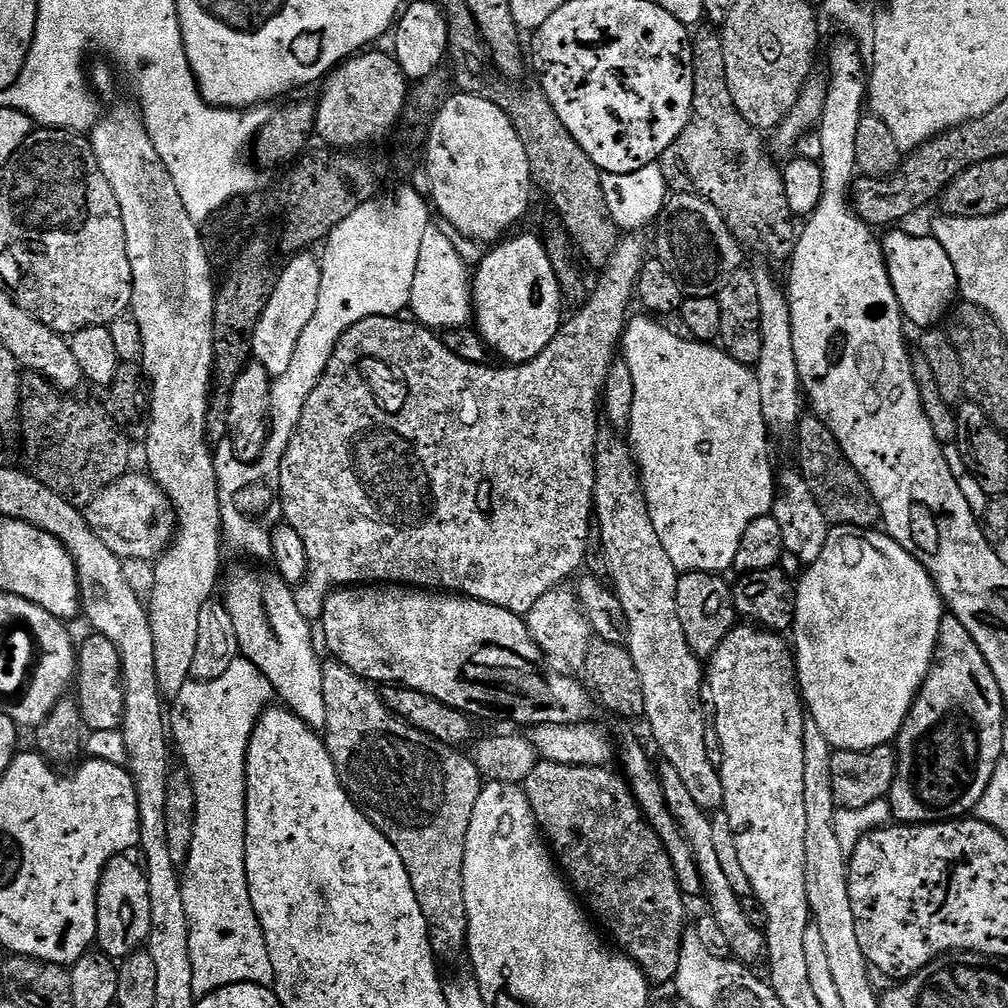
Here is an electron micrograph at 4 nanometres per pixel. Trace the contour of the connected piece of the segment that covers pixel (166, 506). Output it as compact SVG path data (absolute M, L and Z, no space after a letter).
M130 470L106 486L106 490L99 492L83 509L90 530L94 530L94 534L102 538L102 543L125 562L155 561L176 535L176 512L171 500L151 475L141 472Z

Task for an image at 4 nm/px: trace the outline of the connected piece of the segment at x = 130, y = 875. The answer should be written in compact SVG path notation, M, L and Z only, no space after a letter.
M121 854L104 868L96 891L96 944L111 960L121 961L141 951L150 934L150 886L143 867Z

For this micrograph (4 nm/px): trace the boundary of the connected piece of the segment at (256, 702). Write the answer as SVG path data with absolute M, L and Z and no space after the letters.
M237 658L226 666L226 674L222 678L210 680L189 679L184 683L176 696L171 699L168 710L168 726L172 735L176 735L175 749L179 757L182 756L183 767L192 780L192 785L196 791L196 821L194 822L194 838L190 842L188 858L182 865L182 902L186 902L186 914L188 915L188 933L190 934L190 962L192 963L192 973L194 974L194 994L197 998L209 996L211 992L217 992L220 988L225 988L231 984L257 984L263 988L272 988L276 983L274 978L274 962L270 962L270 954L266 950L266 938L258 918L254 914L254 906L250 902L250 890L248 889L248 879L246 878L246 750L250 742L250 734L258 722L258 718L263 714L265 708L273 703L274 693L272 683L248 660Z

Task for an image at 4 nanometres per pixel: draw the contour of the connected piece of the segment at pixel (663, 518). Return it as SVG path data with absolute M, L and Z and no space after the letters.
M647 315L637 318L629 319L628 327L624 329L624 338L622 341L622 359L630 366L630 374L634 374L634 410L632 411L632 423L628 425L627 435L632 435L630 439L630 447L632 455L636 457L640 466L640 475L644 482L644 497L648 503L648 513L654 522L654 530L658 534L658 539L662 541L662 546L666 546L666 554L670 554L670 562L674 562L677 573L683 574L686 572L714 572L717 574L727 573L727 568L731 569L736 562L736 555L738 554L738 546L742 542L742 534L746 534L746 526L750 526L750 522L754 522L758 518L769 515L773 511L778 495L778 480L772 477L772 464L768 461L768 440L770 441L770 433L766 422L762 418L762 394L758 394L758 378L755 371L749 365L738 362L730 355L729 352L724 351L723 347L717 346L712 342L705 342L703 340L693 340L687 335L681 334L679 331L671 332L668 328L663 328L661 321L656 318L649 318Z

